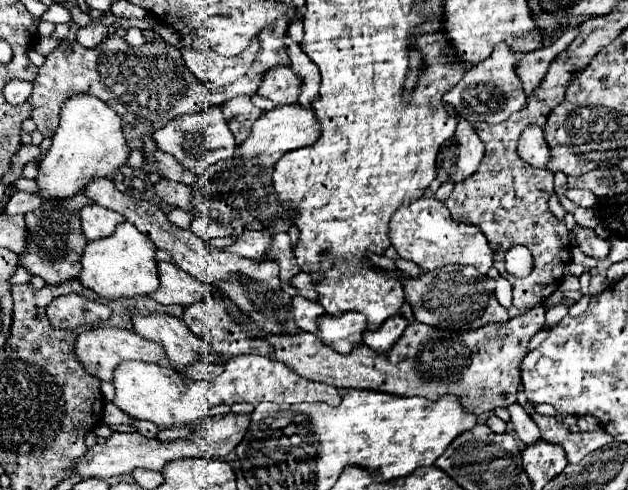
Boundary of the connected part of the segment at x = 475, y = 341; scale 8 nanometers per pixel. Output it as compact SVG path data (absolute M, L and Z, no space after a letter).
M224 297L222 301L226 303L230 317L240 325L244 333L268 341L272 347L270 357L282 361L300 377L336 383L336 387L346 389L374 389L404 397L420 395L426 399L438 399L440 395L452 393L458 395L462 399L462 405L474 415L492 411L496 407L506 407L516 401L516 389L520 383L518 363L524 359L534 333L544 327L542 305L532 307L524 315L512 317L506 323L490 323L482 329L462 333L440 331L436 327L414 321L406 327L402 339L394 345L394 351L390 351L390 355L374 355L374 351L370 351L370 347L366 345L358 345L352 349L352 353L342 355L326 347L314 333L302 329L294 335L266 333L228 297Z

